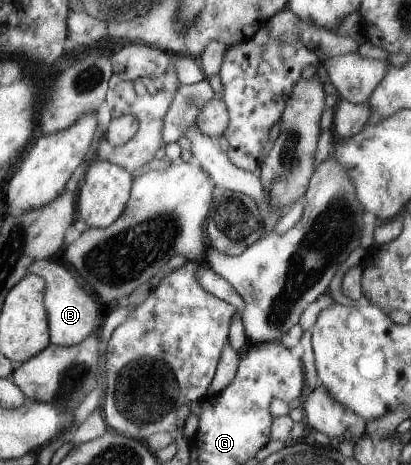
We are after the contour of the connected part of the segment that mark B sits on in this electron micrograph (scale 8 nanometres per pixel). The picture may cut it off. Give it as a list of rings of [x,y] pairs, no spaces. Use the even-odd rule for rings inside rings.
[[[50,259],[35,261],[28,268],[29,273],[39,275],[46,280],[49,291],[47,296],[47,318],[50,334],[50,342],[57,346],[71,346],[85,340],[97,324],[97,316],[103,309],[95,295],[89,295],[79,286],[73,276],[73,272],[67,270],[65,266],[51,262]]]

